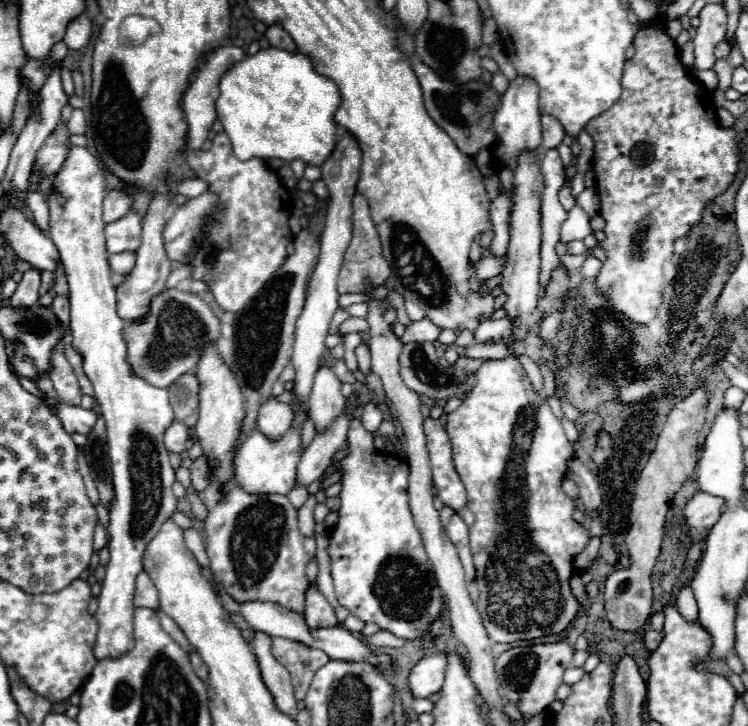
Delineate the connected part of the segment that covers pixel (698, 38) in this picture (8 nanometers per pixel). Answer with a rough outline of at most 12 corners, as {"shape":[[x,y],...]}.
{"shape":[[707,4],[693,38],[695,70],[715,64],[727,34],[721,4]]}

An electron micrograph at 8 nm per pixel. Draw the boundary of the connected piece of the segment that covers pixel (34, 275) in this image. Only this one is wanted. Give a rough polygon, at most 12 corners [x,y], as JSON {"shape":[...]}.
{"shape":[[39,272],[23,274],[11,308],[31,308],[39,300]]}

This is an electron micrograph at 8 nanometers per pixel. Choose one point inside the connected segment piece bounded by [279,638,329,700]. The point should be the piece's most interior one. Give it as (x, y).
(301, 662)

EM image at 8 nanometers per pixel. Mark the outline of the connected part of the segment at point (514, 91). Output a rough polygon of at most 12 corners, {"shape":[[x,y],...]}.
{"shape":[[509,82],[493,118],[493,156],[515,168],[541,146],[539,88]]}

